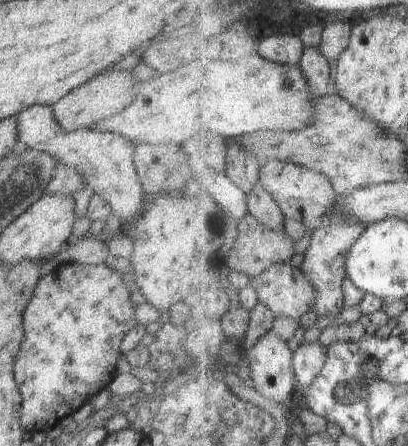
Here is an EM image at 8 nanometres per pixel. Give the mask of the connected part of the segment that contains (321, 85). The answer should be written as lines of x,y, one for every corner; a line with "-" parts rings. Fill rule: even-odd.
321,46
305,50
301,70
307,79
311,94
316,98
333,93
331,63
323,54

